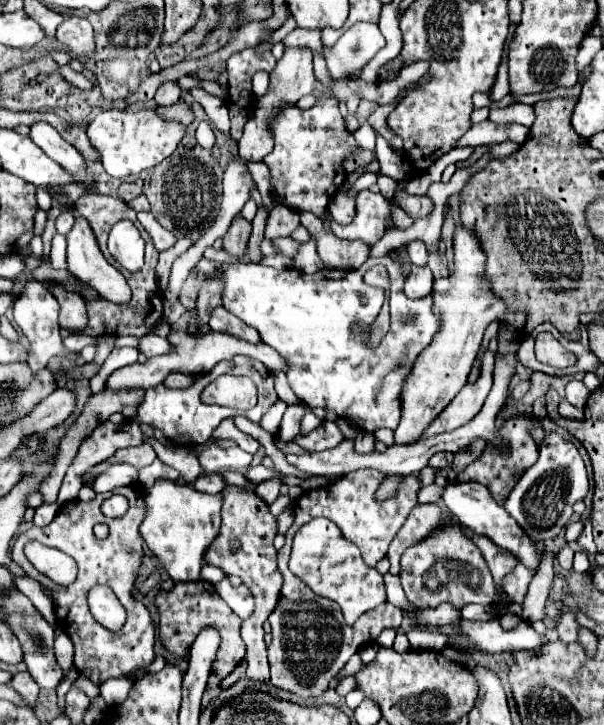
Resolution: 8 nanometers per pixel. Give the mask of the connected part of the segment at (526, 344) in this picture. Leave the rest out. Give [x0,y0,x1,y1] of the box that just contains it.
[517,331,541,371]

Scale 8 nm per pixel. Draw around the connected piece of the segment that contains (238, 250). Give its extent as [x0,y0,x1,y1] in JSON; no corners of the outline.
[223,215,251,257]

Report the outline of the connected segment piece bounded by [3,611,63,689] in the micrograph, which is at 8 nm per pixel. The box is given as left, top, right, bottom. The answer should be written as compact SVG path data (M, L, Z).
M3 613L3 621L15 631L25 653L27 671L35 683L43 689L55 689L63 679L53 651L53 627L43 619L41 613Z

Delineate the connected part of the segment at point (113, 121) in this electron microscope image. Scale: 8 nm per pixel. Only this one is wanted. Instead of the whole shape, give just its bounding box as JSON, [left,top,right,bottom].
[87,109,185,179]

